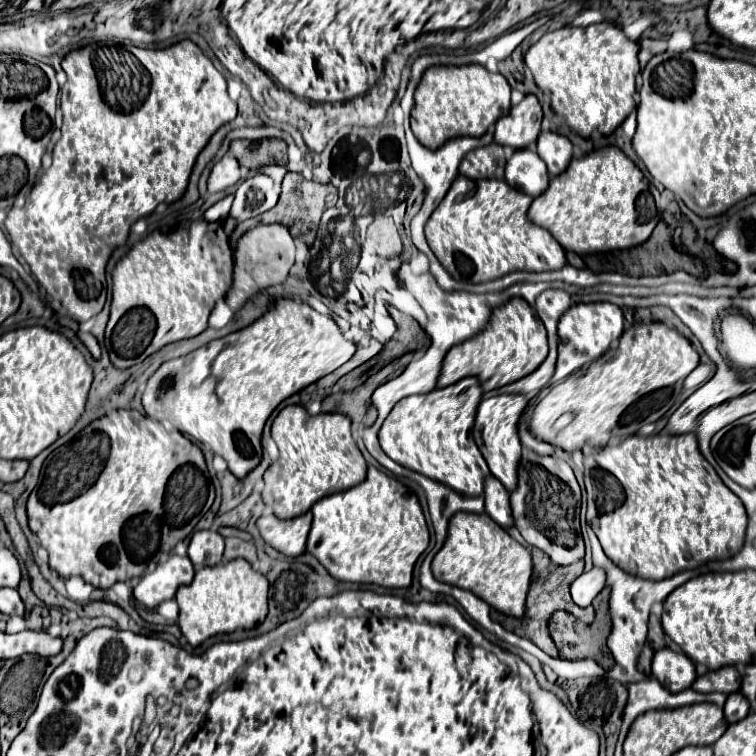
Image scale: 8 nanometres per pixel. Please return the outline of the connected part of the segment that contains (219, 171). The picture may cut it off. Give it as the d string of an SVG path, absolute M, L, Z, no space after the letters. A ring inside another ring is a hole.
M227 153L219 163L213 165L209 181L207 181L207 189L209 193L219 193L235 185L239 179L241 179L241 165L231 153Z

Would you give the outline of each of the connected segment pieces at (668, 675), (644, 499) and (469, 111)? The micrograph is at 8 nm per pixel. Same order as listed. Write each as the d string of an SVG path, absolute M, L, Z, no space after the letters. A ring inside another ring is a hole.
M669 647L659 649L659 653L655 653L653 675L671 693L679 693L679 691L691 687L691 683L697 677L695 663L685 653L677 653Z
M693 433L649 437L631 435L615 447L607 445L597 451L595 461L621 483L625 491L625 503L611 513L599 513L597 505L587 507L587 523L599 537L607 557L611 557L615 565L621 565L625 573L661 581L679 571L695 569L707 561L729 559L743 547L747 527L745 507L699 453L697 437Z
M463 65L463 67L431 67L425 71L417 91L415 91L415 109L411 111L411 131L413 135L429 149L439 149L443 143L455 137L481 137L489 125L499 117L507 115L511 109L511 87L501 73L491 73L481 65Z

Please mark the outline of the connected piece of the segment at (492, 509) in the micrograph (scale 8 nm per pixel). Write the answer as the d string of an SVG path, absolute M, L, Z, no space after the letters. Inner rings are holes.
M487 477L485 481L485 513L503 529L509 529L513 525L511 507L509 507L509 491L495 481L495 477Z

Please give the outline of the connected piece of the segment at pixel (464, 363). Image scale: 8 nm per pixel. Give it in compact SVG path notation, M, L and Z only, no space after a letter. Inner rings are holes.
M515 297L493 311L491 321L481 333L455 345L445 355L437 387L453 385L469 375L479 379L483 391L493 391L533 373L543 363L543 357L547 357L547 331L535 317L529 303L521 297Z

